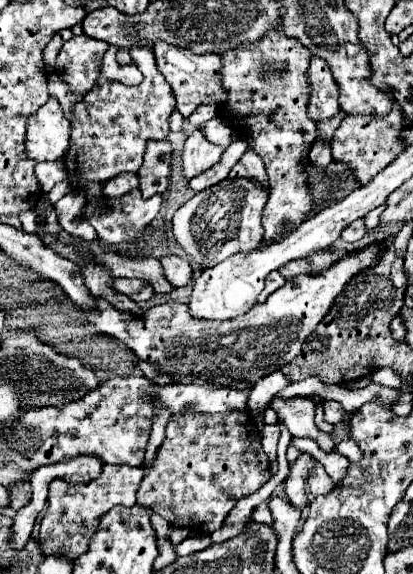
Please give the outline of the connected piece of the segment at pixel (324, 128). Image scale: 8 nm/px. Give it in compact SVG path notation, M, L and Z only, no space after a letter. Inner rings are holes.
M342 111L342 113L338 113L338 117L334 117L334 119L316 123L316 135L318 135L318 137L324 137L326 141L330 141L332 135L334 135L334 131L336 131L336 127L340 125L340 119L344 119L344 115L346 115L346 113Z

